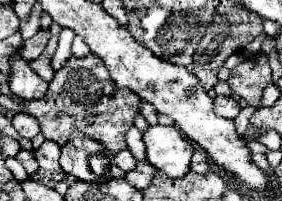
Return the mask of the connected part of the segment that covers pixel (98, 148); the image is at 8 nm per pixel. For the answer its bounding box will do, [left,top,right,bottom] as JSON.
[60,132,108,182]

